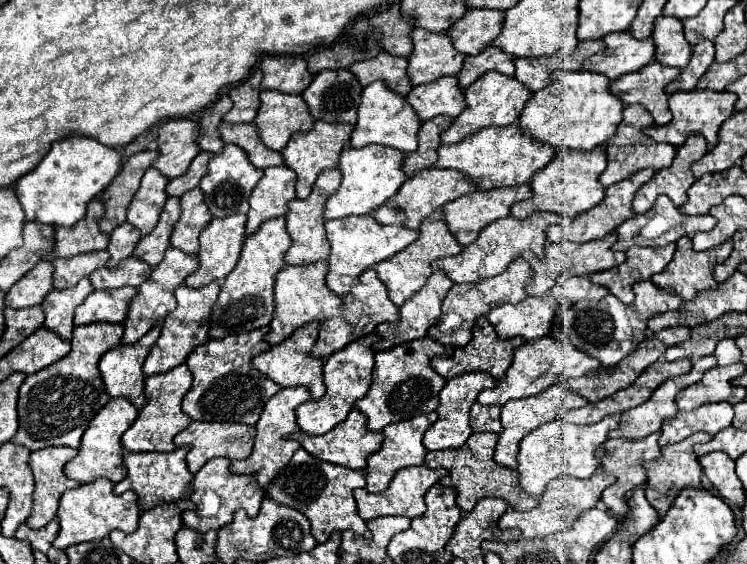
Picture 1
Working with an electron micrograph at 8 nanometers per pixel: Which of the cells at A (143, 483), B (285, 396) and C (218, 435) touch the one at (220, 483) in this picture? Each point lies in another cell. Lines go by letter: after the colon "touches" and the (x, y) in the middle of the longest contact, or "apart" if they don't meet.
A: touches (190, 486)
B: touches (247, 475)
C: touches (211, 459)

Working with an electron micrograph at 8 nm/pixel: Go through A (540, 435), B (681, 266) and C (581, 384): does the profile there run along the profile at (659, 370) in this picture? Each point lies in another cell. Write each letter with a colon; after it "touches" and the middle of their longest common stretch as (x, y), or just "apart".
A: touches (590, 423)
B: apart
C: touches (624, 387)

